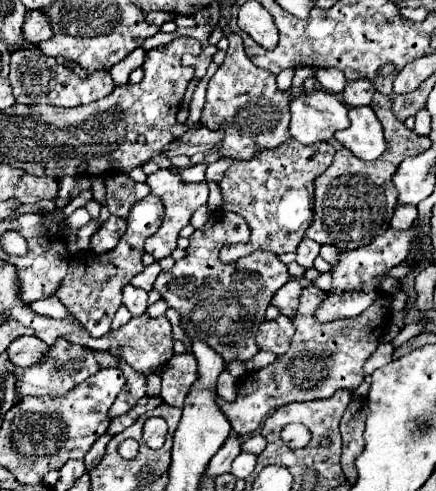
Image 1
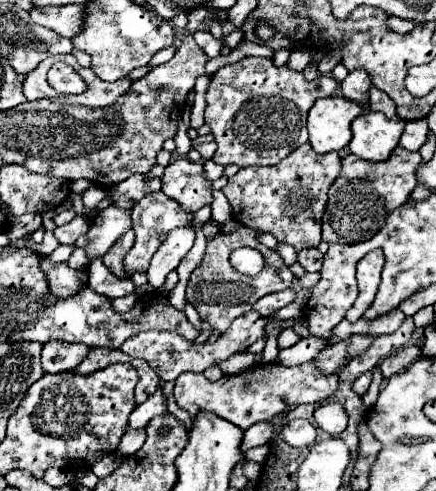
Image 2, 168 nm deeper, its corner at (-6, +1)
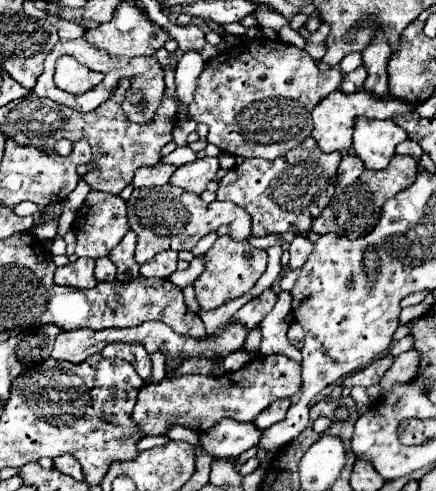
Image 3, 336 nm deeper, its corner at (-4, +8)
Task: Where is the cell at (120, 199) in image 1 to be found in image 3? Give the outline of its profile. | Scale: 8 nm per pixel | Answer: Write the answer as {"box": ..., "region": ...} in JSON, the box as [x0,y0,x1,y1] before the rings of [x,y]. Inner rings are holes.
{"box":[133,162,177,188],"region":[[[159,162],[157,166],[151,166],[151,168],[139,168],[139,170],[135,172],[133,186],[135,186],[135,188],[165,186],[165,184],[169,182],[169,178],[173,176],[175,170],[177,170],[177,166],[165,164],[165,162]]]}

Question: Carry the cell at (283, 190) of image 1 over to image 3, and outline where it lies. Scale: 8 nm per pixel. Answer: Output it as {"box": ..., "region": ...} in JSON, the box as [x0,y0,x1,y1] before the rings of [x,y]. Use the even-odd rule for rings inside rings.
{"box":[217,136,341,236],"region":[[[309,136],[303,144],[269,162],[263,158],[249,158],[233,166],[219,182],[217,200],[231,200],[245,208],[253,218],[253,236],[281,234],[281,232],[309,232],[313,220],[323,212],[335,192],[337,166],[341,152],[321,152],[317,142]]]}

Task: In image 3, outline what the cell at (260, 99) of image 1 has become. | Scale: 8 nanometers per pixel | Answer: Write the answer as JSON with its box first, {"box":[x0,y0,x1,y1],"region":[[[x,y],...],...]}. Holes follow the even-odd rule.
{"box":[191,40,343,160],"region":[[[243,40],[221,52],[219,56],[205,62],[201,76],[197,78],[197,88],[191,102],[191,118],[209,126],[207,140],[219,150],[245,156],[245,158],[265,158],[275,160],[287,150],[297,148],[307,136],[311,136],[313,108],[339,88],[343,74],[339,68],[319,70],[317,62],[305,52],[291,44],[279,40]]]}

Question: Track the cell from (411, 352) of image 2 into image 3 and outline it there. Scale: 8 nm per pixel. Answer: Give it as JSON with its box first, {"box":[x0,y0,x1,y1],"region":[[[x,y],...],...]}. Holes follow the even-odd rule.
{"box":[341,356,393,388],"region":[[[385,356],[385,358],[379,358],[375,362],[371,362],[369,366],[345,376],[345,380],[341,382],[343,388],[351,388],[351,386],[363,386],[363,388],[369,388],[369,386],[375,386],[379,384],[379,380],[383,378],[383,374],[389,370],[393,358],[391,356]]]}

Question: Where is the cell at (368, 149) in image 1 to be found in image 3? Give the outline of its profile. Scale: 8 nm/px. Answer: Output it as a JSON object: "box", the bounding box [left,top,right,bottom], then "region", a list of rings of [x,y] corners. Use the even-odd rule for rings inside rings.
{"box":[353,118,407,170],"region":[[[357,118],[353,132],[353,150],[369,170],[383,170],[393,154],[395,146],[407,140],[407,132],[393,120]]]}

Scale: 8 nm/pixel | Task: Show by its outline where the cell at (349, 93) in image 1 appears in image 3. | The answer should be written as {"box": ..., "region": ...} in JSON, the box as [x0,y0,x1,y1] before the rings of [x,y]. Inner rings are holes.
{"box":[341,66,367,94],"region":[[[359,66],[357,70],[353,70],[353,72],[345,74],[345,76],[343,76],[343,82],[341,82],[341,92],[351,94],[351,92],[361,90],[361,86],[363,86],[365,78],[367,78],[367,72],[365,72],[365,68],[363,68],[363,66]]]}

